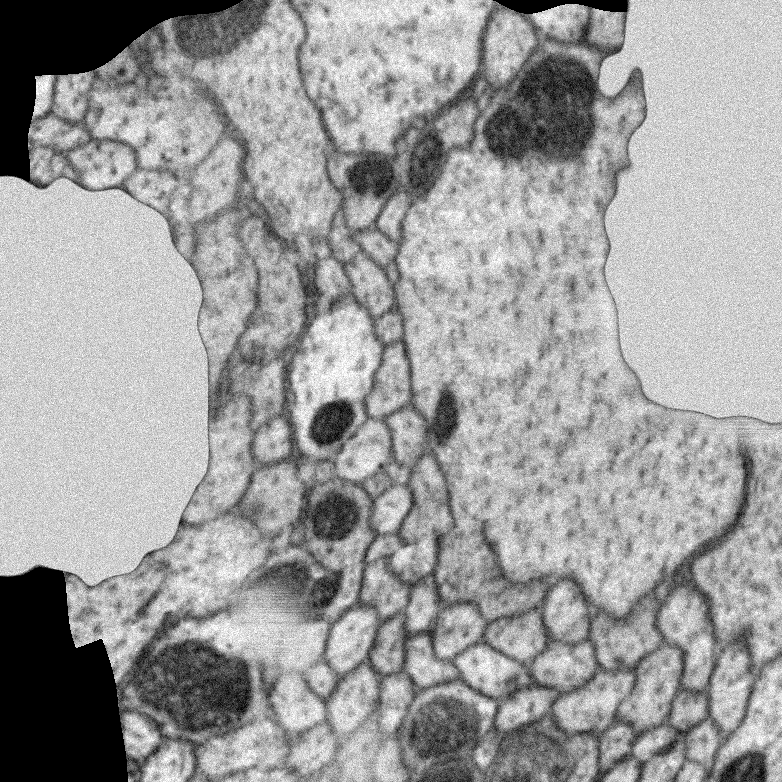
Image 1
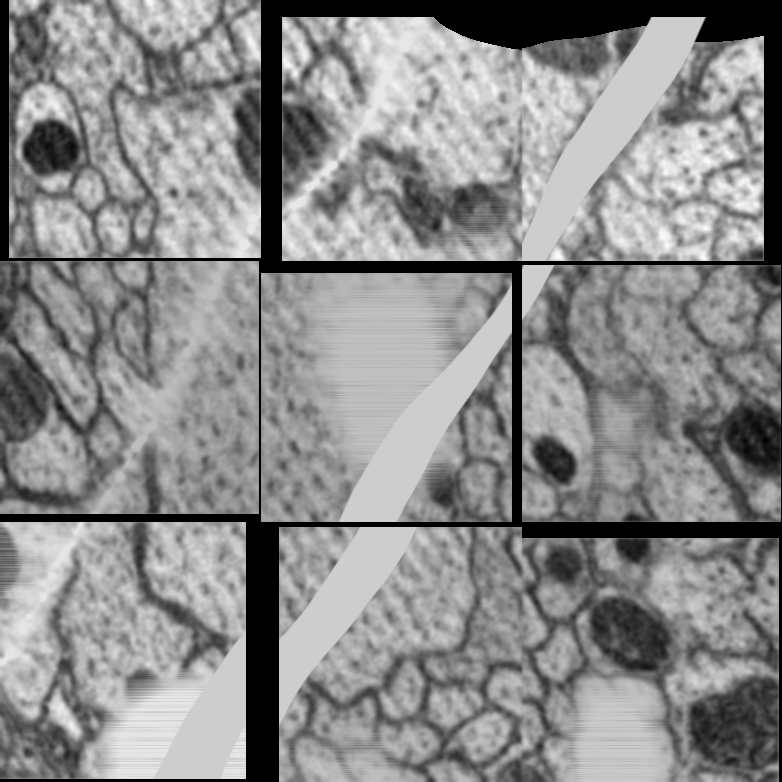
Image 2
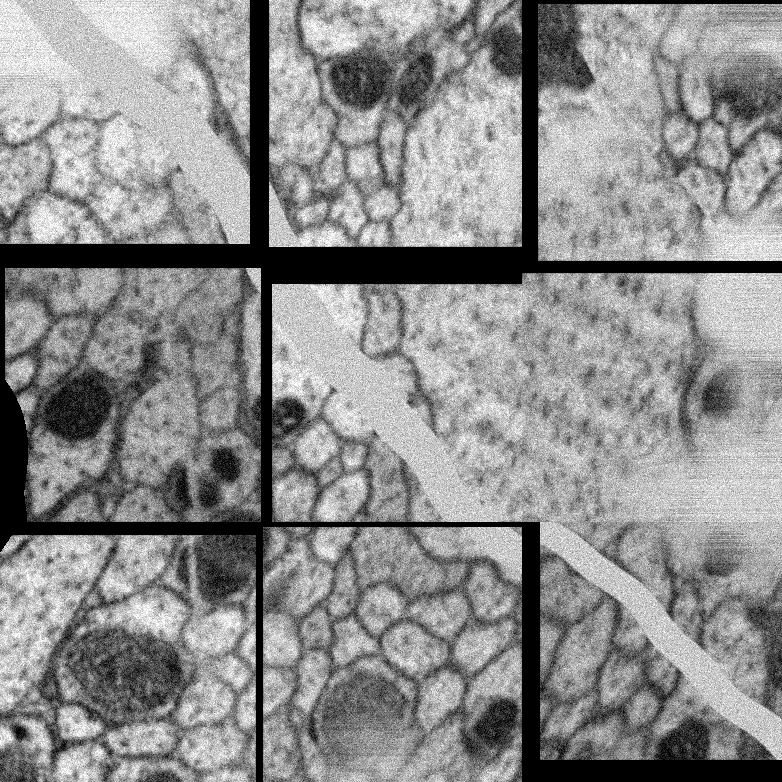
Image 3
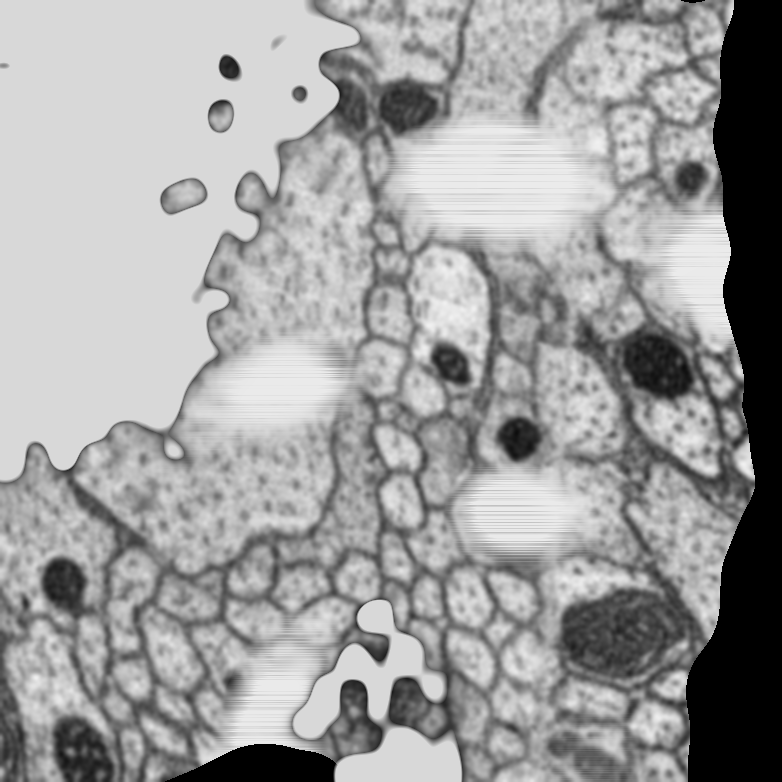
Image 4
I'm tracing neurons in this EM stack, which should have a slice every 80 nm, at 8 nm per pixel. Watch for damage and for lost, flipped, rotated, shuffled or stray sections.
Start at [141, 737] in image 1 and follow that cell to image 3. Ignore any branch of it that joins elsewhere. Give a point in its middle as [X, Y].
[74, 725]

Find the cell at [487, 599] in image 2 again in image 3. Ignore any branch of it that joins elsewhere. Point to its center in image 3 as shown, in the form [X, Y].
[385, 551]

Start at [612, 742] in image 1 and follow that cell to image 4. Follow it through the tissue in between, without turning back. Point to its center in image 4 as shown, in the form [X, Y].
[210, 710]

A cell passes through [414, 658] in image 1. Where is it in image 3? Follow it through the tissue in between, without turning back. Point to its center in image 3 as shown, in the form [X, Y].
[353, 641]

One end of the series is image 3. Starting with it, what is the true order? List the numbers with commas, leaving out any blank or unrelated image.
3, 4, 2, 1

